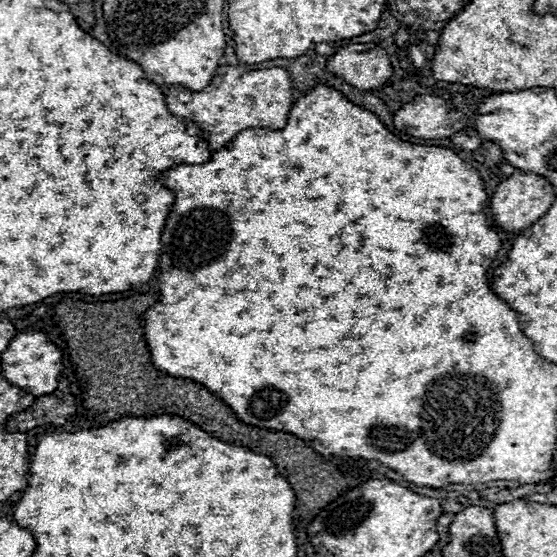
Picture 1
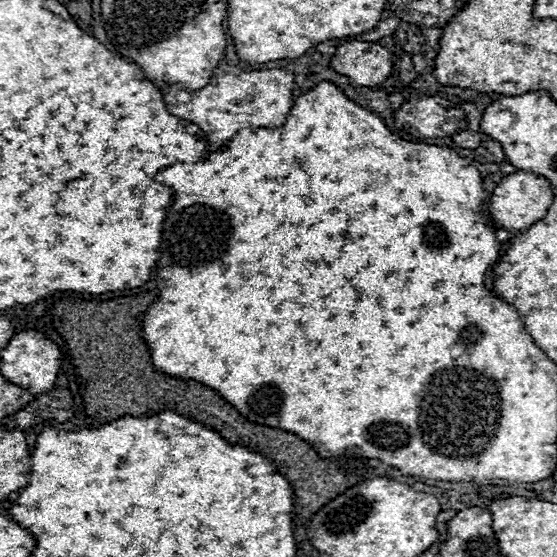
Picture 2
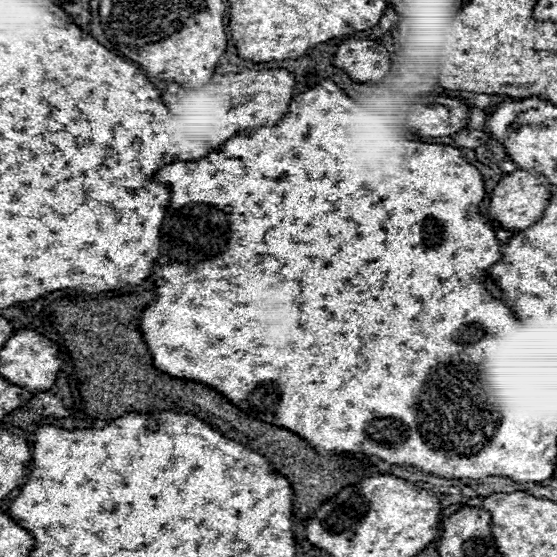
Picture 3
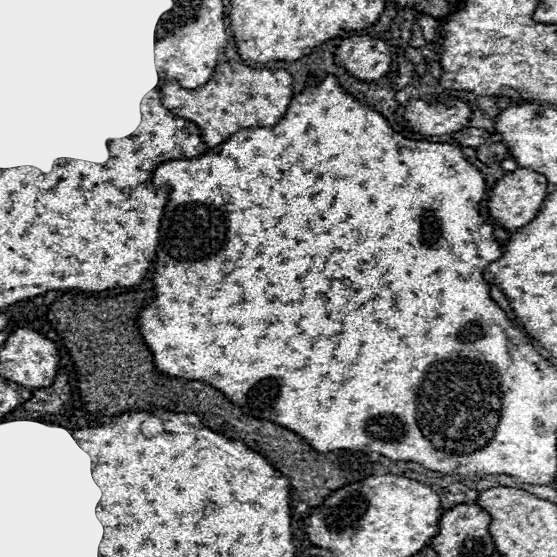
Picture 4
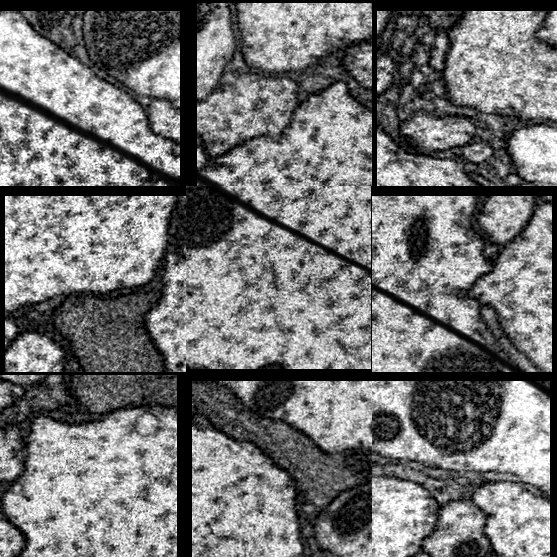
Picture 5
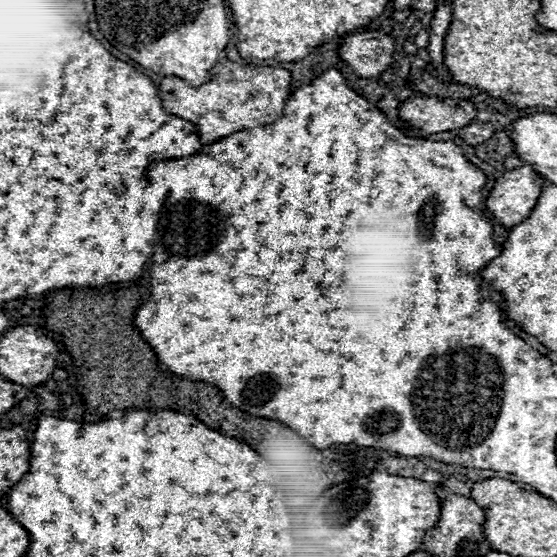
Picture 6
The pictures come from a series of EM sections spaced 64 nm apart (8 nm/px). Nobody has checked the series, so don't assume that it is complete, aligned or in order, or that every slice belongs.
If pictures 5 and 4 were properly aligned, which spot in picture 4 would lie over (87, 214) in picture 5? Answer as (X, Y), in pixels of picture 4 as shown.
(78, 212)

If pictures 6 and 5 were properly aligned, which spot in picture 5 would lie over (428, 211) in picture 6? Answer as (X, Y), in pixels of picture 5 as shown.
(419, 226)

